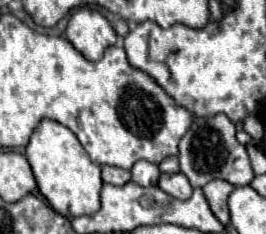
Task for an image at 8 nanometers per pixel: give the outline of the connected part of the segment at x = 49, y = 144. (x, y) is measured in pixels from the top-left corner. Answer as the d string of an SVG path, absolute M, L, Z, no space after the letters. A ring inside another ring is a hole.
M43 120L31 134L25 152L31 170L37 180L39 192L47 198L53 210L61 216L75 218L83 214L95 214L99 210L99 192L101 192L101 166L91 162L89 154L77 140L77 136L63 124L55 120Z

